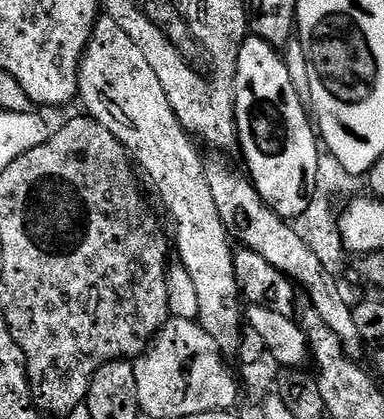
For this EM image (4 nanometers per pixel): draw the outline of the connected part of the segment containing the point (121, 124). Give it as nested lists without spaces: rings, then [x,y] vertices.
[[[108,16],[99,17],[95,21],[91,36],[86,41],[86,49],[82,51],[82,58],[78,63],[78,98],[86,109],[83,111],[100,124],[104,124],[104,128],[108,128],[108,132],[112,132],[112,136],[122,142],[122,147],[132,155],[137,169],[145,177],[146,174],[150,177],[159,200],[166,205],[170,222],[174,225],[172,246],[176,251],[176,258],[179,258],[177,261],[186,270],[188,278],[196,288],[198,325],[204,328],[204,332],[208,332],[208,336],[212,336],[219,348],[237,347],[244,333],[244,314],[241,309],[238,311],[234,307],[234,294],[236,298],[239,288],[234,275],[232,246],[228,241],[227,228],[220,220],[220,214],[216,212],[216,202],[212,200],[211,189],[208,188],[207,169],[202,166],[197,152],[194,151],[195,143],[191,135],[187,134],[180,124],[176,112],[172,112],[172,104],[168,104],[168,96],[164,96],[164,88],[160,88],[156,72],[152,72],[148,60],[144,60],[144,52],[140,52],[140,48],[132,44],[128,32],[124,32],[124,28],[120,28],[120,24],[116,24],[116,20]]]

